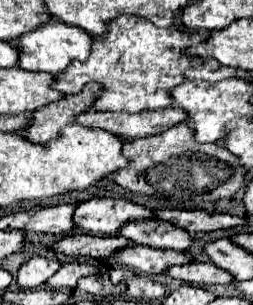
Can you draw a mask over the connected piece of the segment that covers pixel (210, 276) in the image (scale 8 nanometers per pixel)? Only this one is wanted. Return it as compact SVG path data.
M185 264L185 266L171 266L165 274L169 274L175 280L181 280L185 284L197 284L197 286L209 286L209 284L231 284L233 276L223 270L217 268L213 264Z

